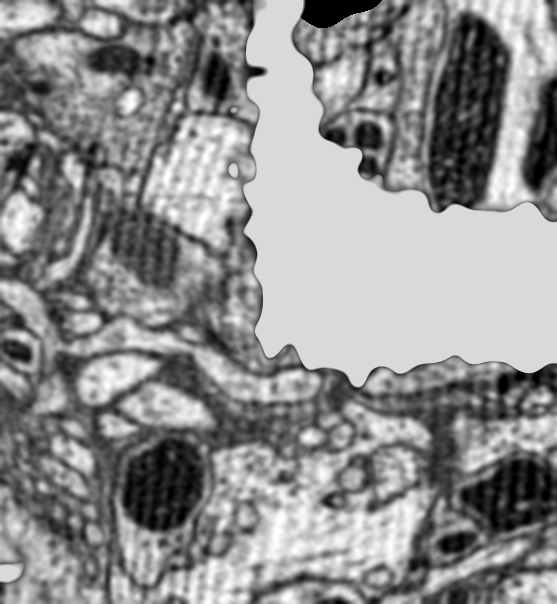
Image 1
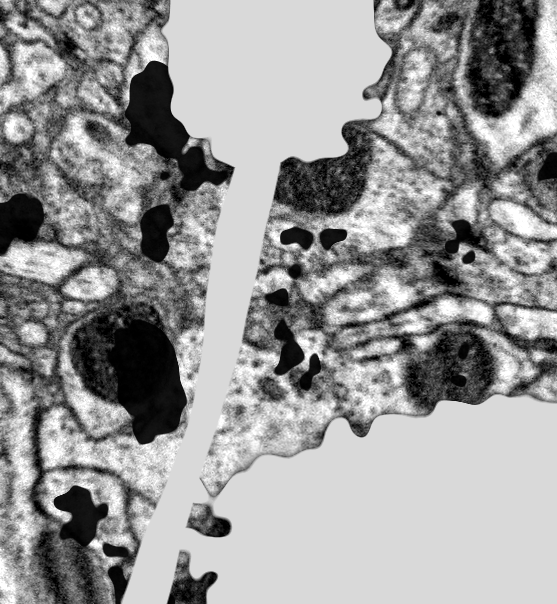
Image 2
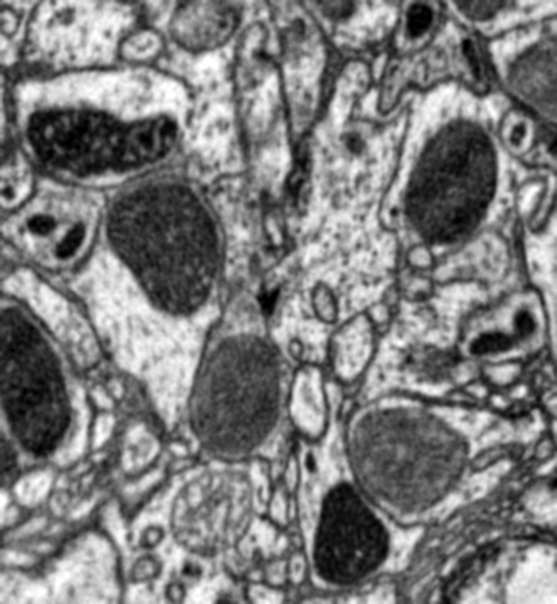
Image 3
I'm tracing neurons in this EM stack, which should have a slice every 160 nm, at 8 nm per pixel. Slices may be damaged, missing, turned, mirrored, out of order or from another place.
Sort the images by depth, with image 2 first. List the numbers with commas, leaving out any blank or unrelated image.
2, 1, 3

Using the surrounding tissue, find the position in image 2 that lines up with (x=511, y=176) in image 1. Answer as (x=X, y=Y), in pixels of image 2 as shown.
(x=554, y=105)

